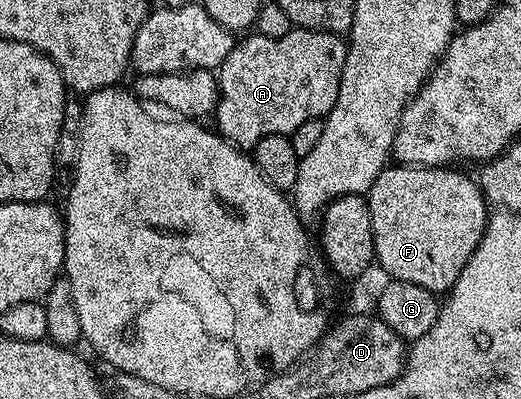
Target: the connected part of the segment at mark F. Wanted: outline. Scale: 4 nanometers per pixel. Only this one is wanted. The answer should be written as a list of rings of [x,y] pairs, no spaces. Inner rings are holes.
[[[390,164],[371,183],[367,200],[371,211],[373,232],[373,256],[376,264],[386,273],[386,278],[403,283],[415,283],[415,287],[427,287],[427,291],[444,295],[459,279],[459,271],[467,267],[467,259],[485,238],[485,225],[491,213],[480,184],[473,181],[457,167],[426,167],[423,165]]]

